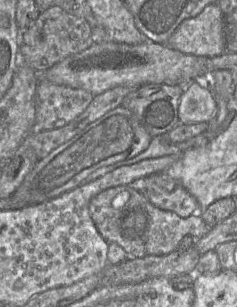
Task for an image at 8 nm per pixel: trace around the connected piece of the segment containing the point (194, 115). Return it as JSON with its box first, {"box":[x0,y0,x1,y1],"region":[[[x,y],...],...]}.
{"box":[178,80,216,124],"region":[[[202,80],[184,85],[178,105],[180,124],[208,122],[216,110],[215,92]]]}

